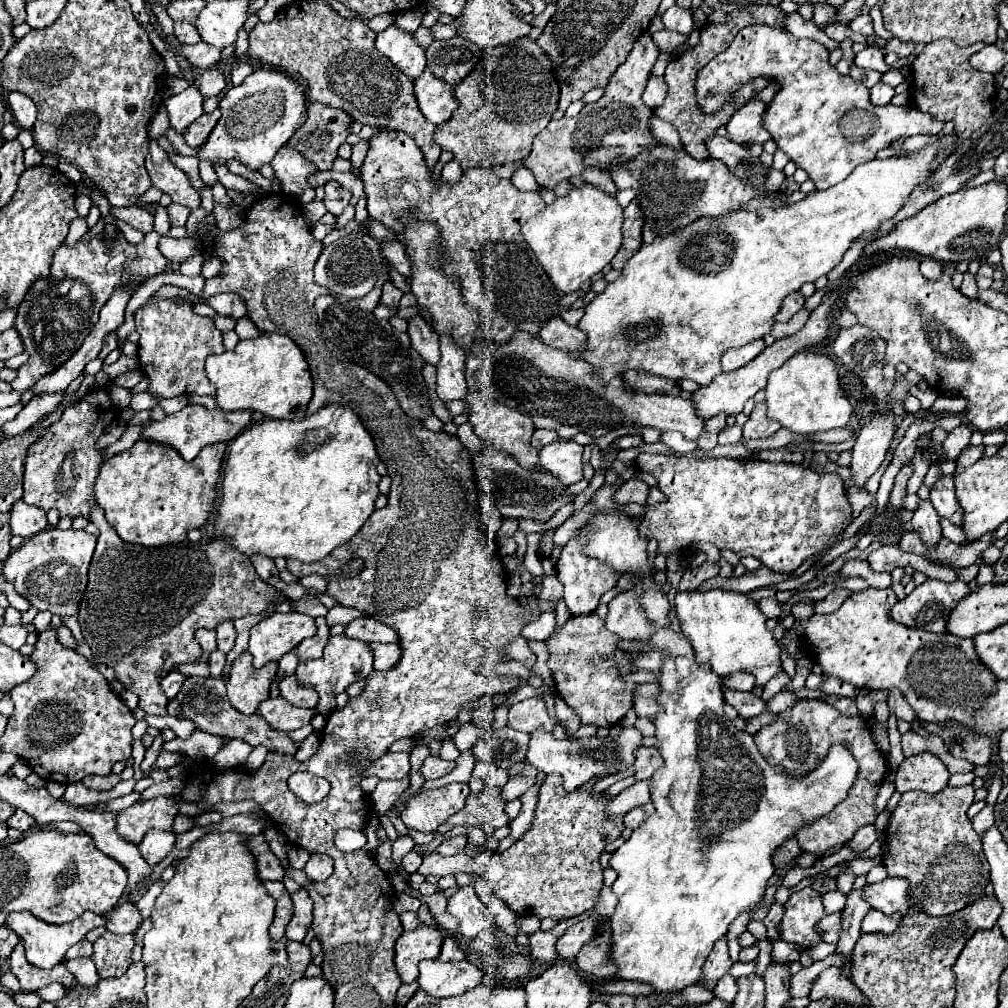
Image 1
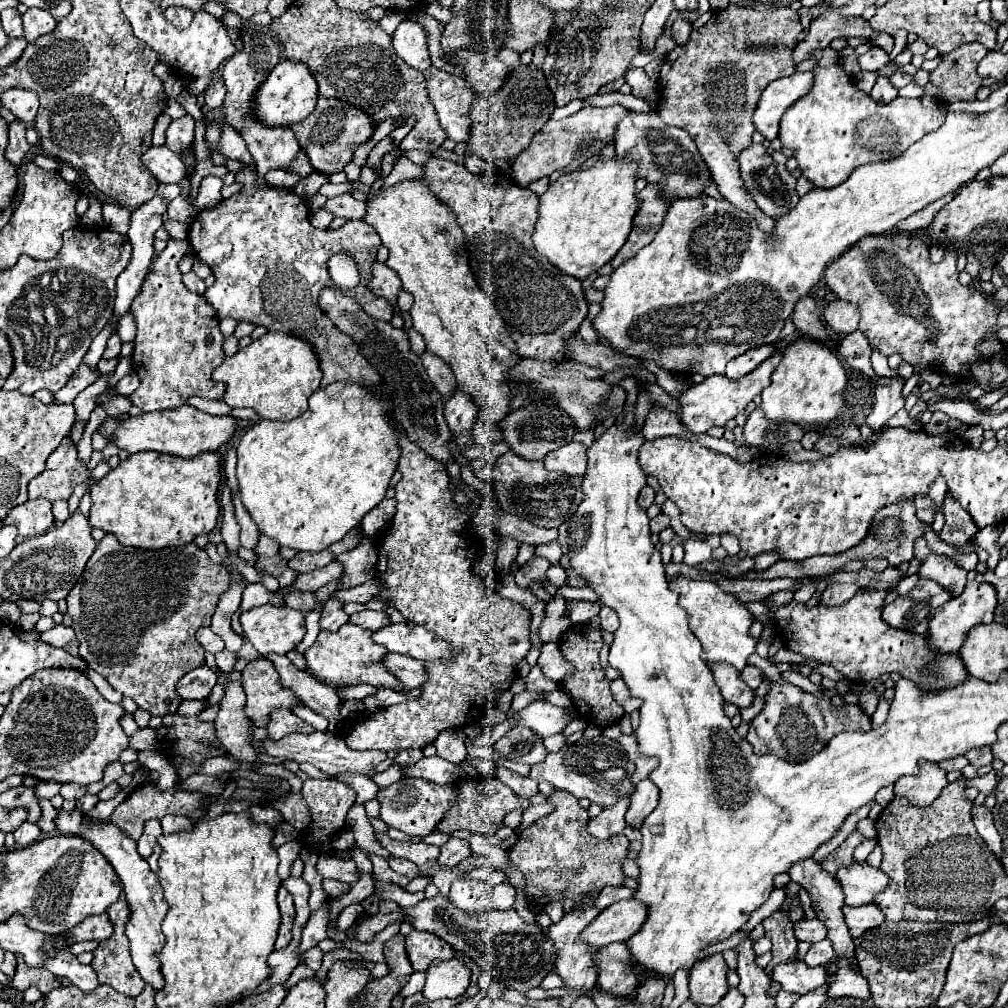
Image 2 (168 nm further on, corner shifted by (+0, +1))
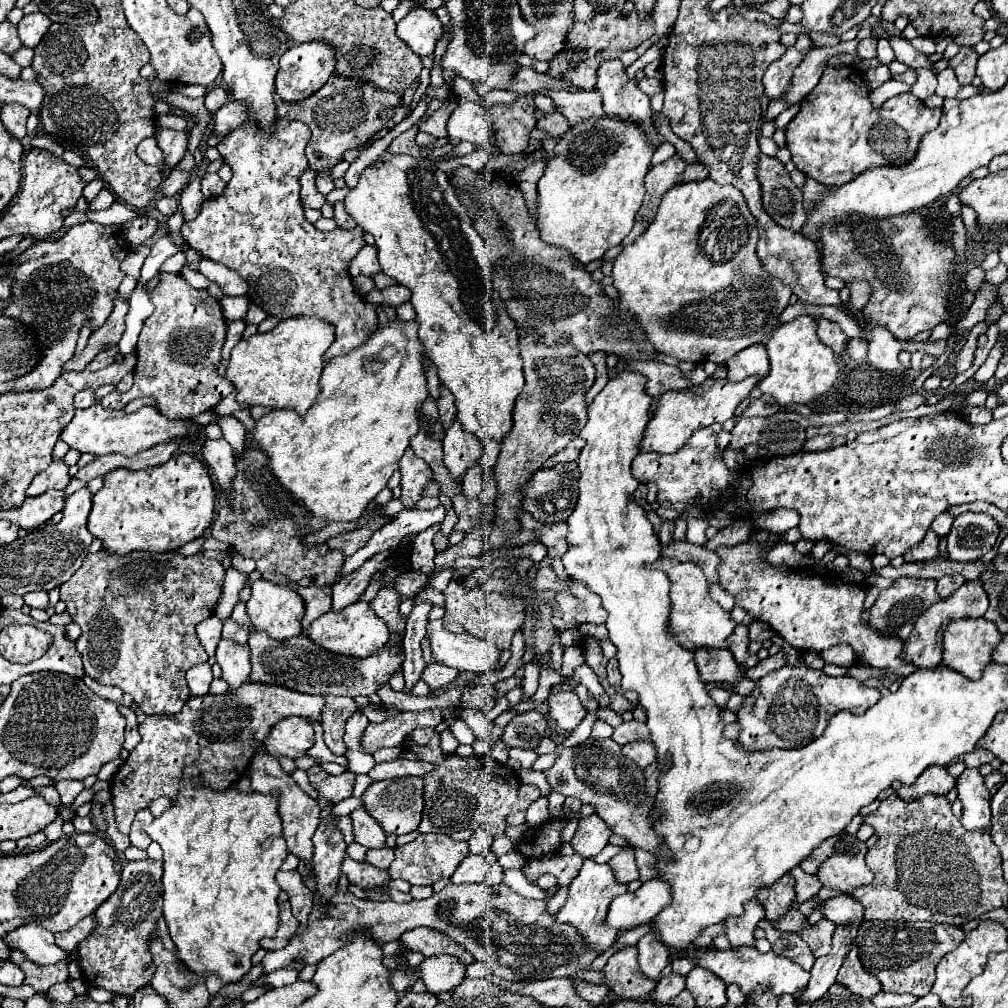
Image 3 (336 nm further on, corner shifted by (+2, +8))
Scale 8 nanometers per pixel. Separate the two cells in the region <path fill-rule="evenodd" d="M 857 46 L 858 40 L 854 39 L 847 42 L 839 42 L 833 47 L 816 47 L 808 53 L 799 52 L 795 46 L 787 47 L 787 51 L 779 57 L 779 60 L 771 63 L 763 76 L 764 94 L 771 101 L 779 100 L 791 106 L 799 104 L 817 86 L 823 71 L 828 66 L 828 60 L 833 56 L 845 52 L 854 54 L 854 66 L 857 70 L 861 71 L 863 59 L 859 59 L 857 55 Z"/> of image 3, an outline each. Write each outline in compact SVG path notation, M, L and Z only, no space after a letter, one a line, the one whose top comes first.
M854 39L839 42L833 47L816 47L810 50L805 60L794 71L789 83L789 89L786 89L785 93L781 93L777 100L786 102L791 106L799 104L817 86L823 71L828 66L828 60L835 55L845 52L854 54L854 66L861 71L863 59L859 59L857 55L857 46L858 40Z
M789 46L779 60L771 63L767 68L762 81L764 94L771 101L777 100L781 93L785 93L786 89L789 89L791 77L805 57L807 57L807 53L799 52L795 46Z

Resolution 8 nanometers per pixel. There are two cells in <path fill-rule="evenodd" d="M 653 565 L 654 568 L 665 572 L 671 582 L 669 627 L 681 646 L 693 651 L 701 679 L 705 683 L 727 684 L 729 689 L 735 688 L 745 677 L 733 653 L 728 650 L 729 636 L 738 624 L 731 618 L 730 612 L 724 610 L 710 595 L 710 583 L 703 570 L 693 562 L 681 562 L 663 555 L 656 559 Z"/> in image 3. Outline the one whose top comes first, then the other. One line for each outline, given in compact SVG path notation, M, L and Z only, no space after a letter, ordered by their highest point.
M663 555L656 559L653 565L665 572L671 582L669 627L681 646L693 653L703 647L729 649L729 636L738 624L731 618L730 612L724 610L710 595L710 583L701 567L693 562L681 562Z
M703 647L700 651L695 651L694 657L697 670L705 683L727 684L732 689L745 677L733 653L728 649Z

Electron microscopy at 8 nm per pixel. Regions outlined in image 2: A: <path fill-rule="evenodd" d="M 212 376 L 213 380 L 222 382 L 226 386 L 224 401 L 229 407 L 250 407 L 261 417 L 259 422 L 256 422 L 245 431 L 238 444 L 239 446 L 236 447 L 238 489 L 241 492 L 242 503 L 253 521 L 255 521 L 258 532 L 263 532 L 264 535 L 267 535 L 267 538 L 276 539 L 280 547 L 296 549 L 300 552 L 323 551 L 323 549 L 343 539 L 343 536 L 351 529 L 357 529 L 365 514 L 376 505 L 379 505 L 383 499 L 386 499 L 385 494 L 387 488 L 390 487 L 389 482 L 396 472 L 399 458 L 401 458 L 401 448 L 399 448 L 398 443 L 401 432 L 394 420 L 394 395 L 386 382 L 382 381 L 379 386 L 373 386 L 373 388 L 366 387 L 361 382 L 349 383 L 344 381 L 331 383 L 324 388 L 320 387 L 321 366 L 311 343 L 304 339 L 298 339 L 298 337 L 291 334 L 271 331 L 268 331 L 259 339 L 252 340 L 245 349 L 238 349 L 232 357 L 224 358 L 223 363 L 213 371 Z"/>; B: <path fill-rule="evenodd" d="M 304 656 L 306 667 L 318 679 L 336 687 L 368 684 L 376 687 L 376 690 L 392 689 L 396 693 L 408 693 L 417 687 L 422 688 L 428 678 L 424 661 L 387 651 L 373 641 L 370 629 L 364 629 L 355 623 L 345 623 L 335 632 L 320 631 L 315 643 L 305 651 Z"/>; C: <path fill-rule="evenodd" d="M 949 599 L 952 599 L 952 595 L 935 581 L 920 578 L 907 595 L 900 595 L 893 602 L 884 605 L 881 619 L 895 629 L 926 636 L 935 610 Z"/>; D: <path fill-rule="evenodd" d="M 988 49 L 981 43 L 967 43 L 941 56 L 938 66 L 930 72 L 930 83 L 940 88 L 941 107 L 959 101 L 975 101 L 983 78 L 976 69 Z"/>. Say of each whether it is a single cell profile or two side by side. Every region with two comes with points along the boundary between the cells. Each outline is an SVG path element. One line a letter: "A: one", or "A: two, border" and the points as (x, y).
A: two, border (320, 388), (307, 400), (307, 408), (295, 418), (287, 421), (261, 418)
B: two, border (390, 652), (384, 657), (383, 663), (399, 681), (402, 691)
C: one
D: one

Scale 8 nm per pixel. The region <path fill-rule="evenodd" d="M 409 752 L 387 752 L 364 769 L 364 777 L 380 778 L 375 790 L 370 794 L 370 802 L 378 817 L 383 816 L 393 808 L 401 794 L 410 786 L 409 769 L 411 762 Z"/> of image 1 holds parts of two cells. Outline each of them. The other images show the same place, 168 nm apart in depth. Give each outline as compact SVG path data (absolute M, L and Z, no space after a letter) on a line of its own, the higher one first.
M387 752L364 769L364 777L376 776L382 780L400 780L409 775L411 762L409 752Z
M409 775L405 776L405 778L400 778L400 780L380 779L375 790L369 796L378 817L383 816L393 808L395 802L401 798L401 794L410 787L409 779Z

